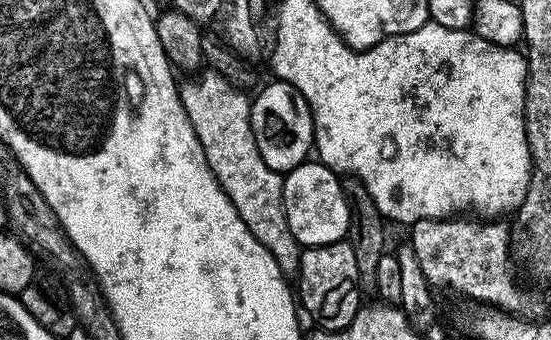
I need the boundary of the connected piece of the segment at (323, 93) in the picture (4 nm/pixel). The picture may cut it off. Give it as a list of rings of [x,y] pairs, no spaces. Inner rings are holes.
[[[428,21],[420,29],[409,31],[403,35],[391,35],[377,43],[375,47],[370,47],[367,51],[355,51],[343,43],[342,38],[336,34],[333,27],[328,28],[330,37],[324,39],[324,47],[318,47],[318,39],[310,39],[310,47],[302,47],[302,71],[294,71],[294,79],[302,79],[302,96],[304,101],[310,107],[310,116],[314,119],[314,147],[316,148],[317,158],[325,167],[329,167],[331,171],[342,177],[356,177],[368,189],[368,193],[372,197],[372,201],[376,201],[376,209],[387,220],[396,219],[405,225],[412,225],[421,219],[448,219],[451,217],[461,216],[461,211],[475,211],[478,217],[498,217],[494,215],[502,215],[505,211],[511,213],[517,212],[521,208],[522,203],[526,200],[526,194],[530,192],[530,152],[532,150],[532,139],[528,134],[526,125],[526,77],[528,74],[528,59],[525,54],[522,55],[518,49],[514,47],[501,47],[495,43],[488,42],[487,39],[477,38],[473,30],[453,31],[447,27],[441,27],[439,23]]]

